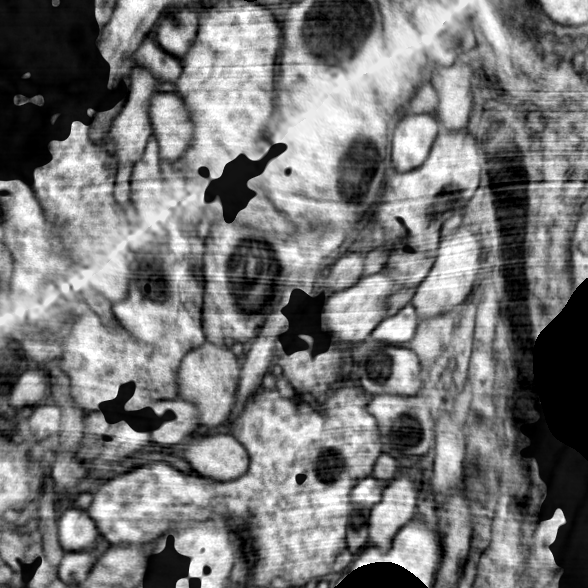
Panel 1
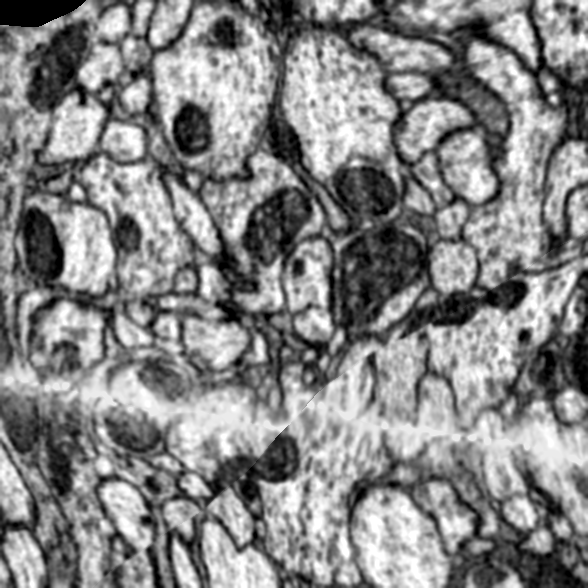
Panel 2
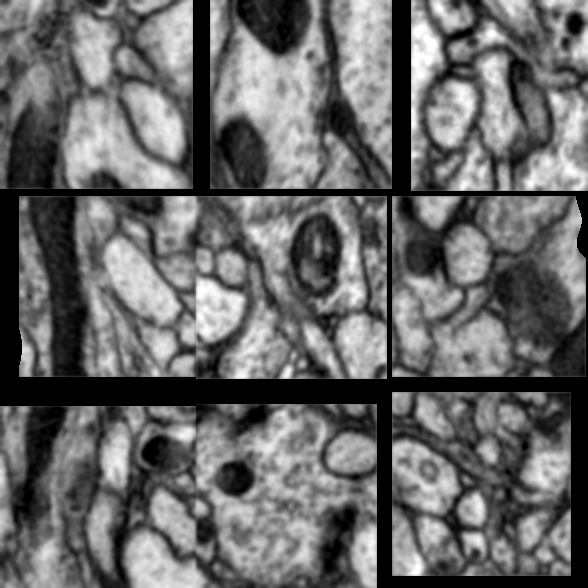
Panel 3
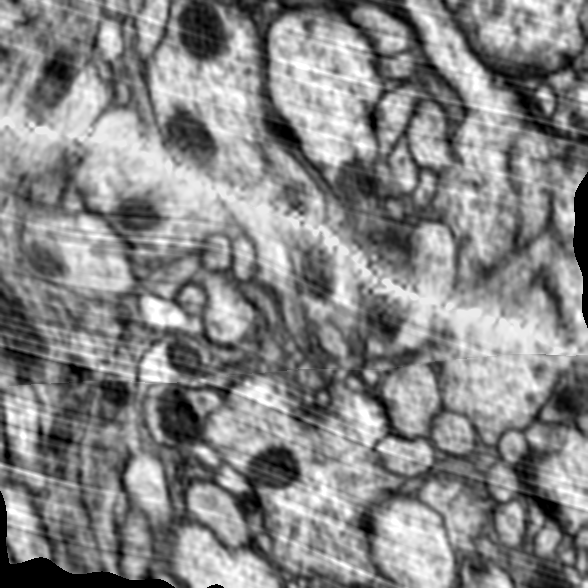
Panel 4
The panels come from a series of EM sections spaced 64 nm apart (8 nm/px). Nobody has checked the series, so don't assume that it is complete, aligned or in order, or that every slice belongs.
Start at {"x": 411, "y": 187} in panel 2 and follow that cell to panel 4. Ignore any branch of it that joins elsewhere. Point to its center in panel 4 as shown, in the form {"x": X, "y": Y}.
{"x": 383, "y": 173}

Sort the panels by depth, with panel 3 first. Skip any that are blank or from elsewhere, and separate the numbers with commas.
3, 1, 4, 2

